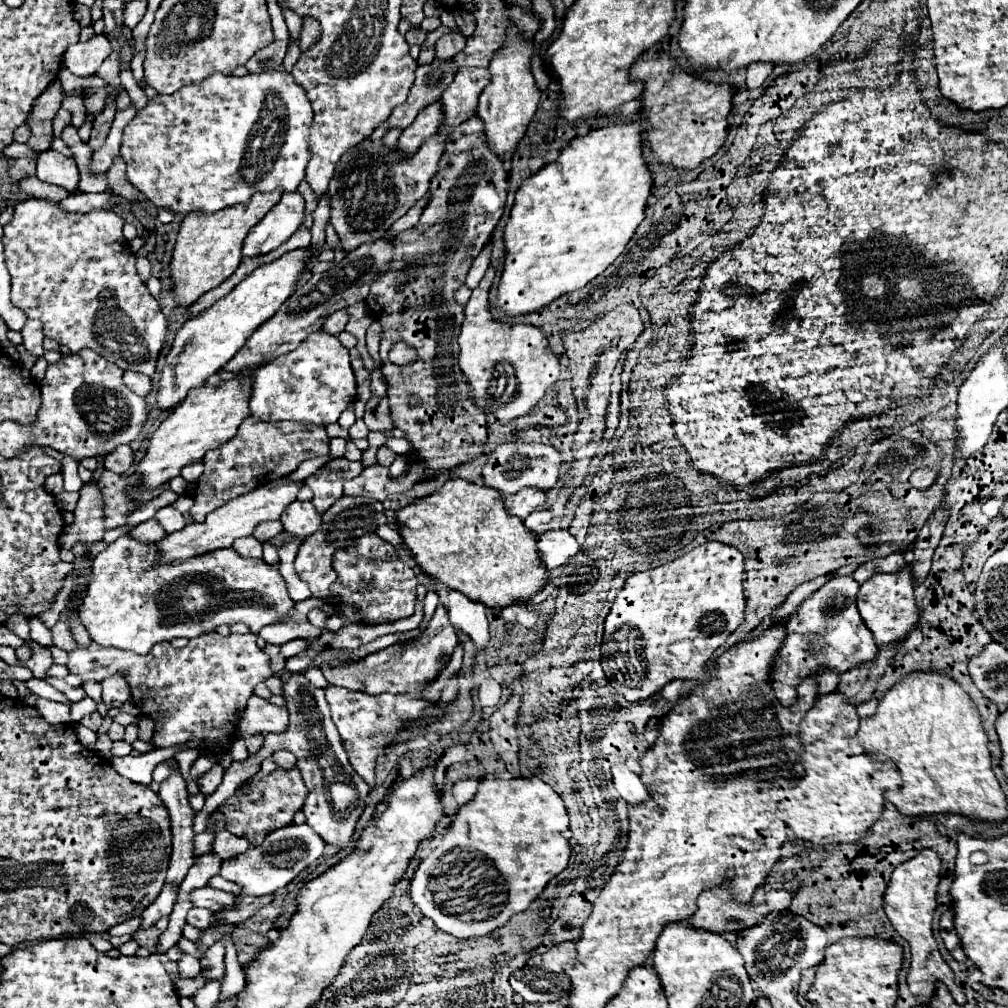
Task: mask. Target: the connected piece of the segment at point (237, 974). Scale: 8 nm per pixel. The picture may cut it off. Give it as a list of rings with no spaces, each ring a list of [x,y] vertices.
[[[230,934],[222,938],[226,944],[226,978],[222,982],[222,994],[220,998],[236,998],[236,994],[240,994],[240,990],[244,988],[244,972],[242,966],[236,960],[236,948],[232,944]]]

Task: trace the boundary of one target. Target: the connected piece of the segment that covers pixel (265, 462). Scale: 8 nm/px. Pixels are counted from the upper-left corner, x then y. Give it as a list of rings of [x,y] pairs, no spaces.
[[[246,418],[238,428],[236,436],[204,454],[204,472],[198,478],[198,488],[194,490],[196,506],[192,518],[202,522],[208,512],[224,506],[228,500],[238,494],[246,494],[272,478],[286,476],[298,468],[300,462],[308,458],[318,458],[328,454],[328,436],[326,430],[316,430],[316,426],[272,426],[268,422],[260,422],[256,418]]]

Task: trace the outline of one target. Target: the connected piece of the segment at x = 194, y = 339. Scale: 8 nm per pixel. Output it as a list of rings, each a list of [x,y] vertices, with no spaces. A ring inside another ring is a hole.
[[[292,250],[278,260],[256,268],[228,296],[218,300],[202,314],[184,322],[174,338],[172,348],[166,354],[166,364],[162,368],[162,378],[156,392],[158,410],[170,410],[172,406],[176,406],[176,402],[182,402],[186,398],[188,390],[204,386],[204,382],[244,346],[252,330],[256,330],[260,322],[266,322],[294,292],[294,282],[304,270],[304,262],[310,254],[310,250]]]

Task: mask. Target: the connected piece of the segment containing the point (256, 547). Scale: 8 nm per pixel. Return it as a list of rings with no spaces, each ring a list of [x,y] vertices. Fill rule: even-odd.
[[[246,536],[246,538],[238,538],[232,548],[244,556],[244,558],[262,558],[262,544],[254,538],[254,536]]]

